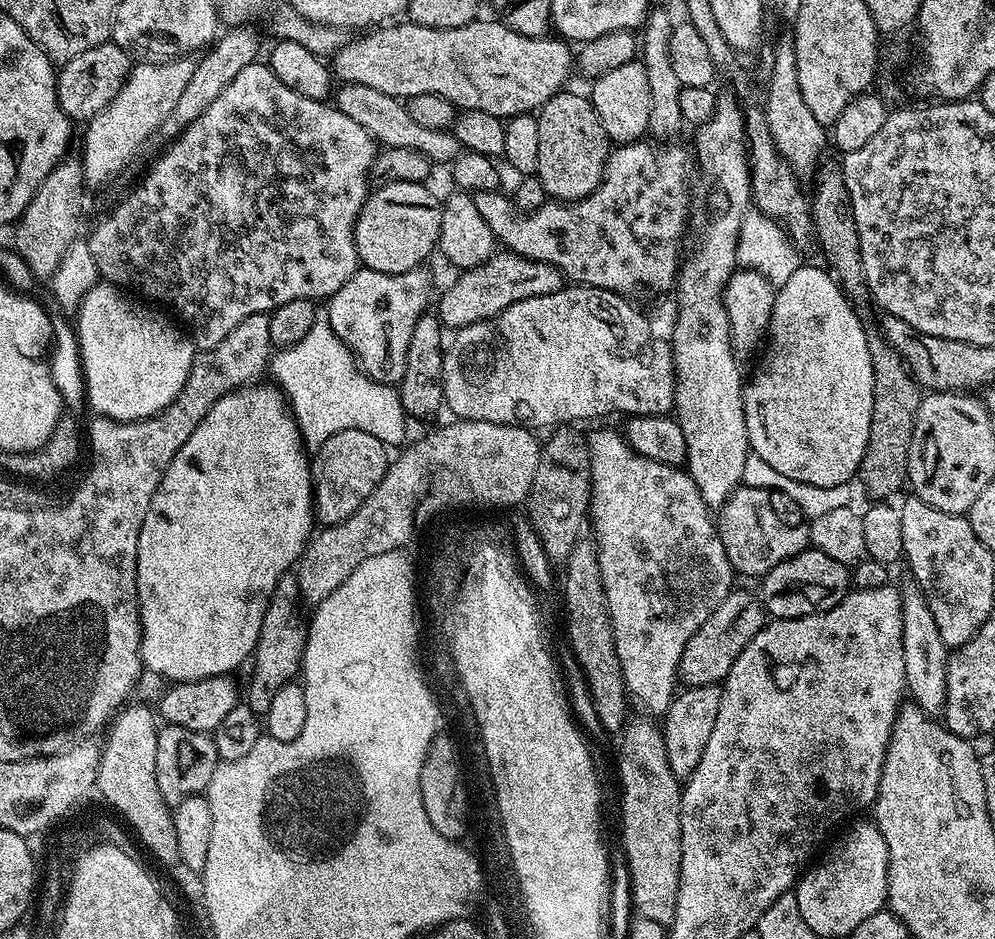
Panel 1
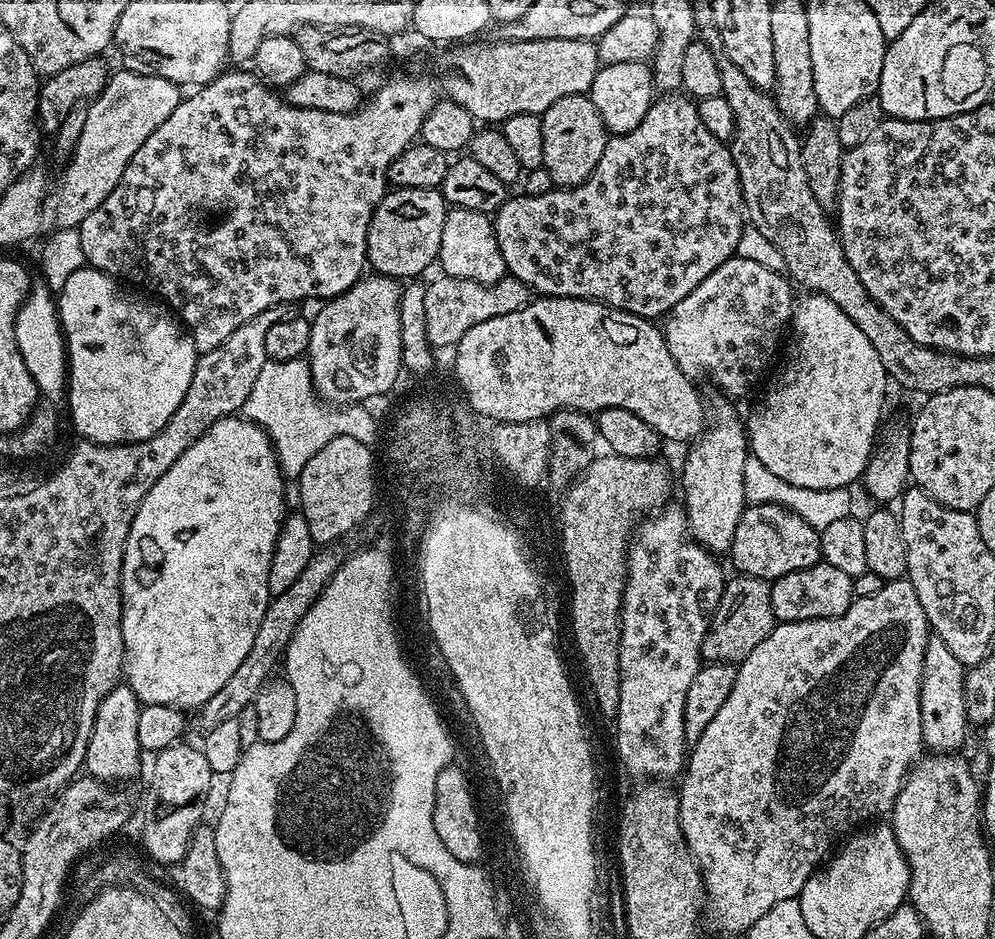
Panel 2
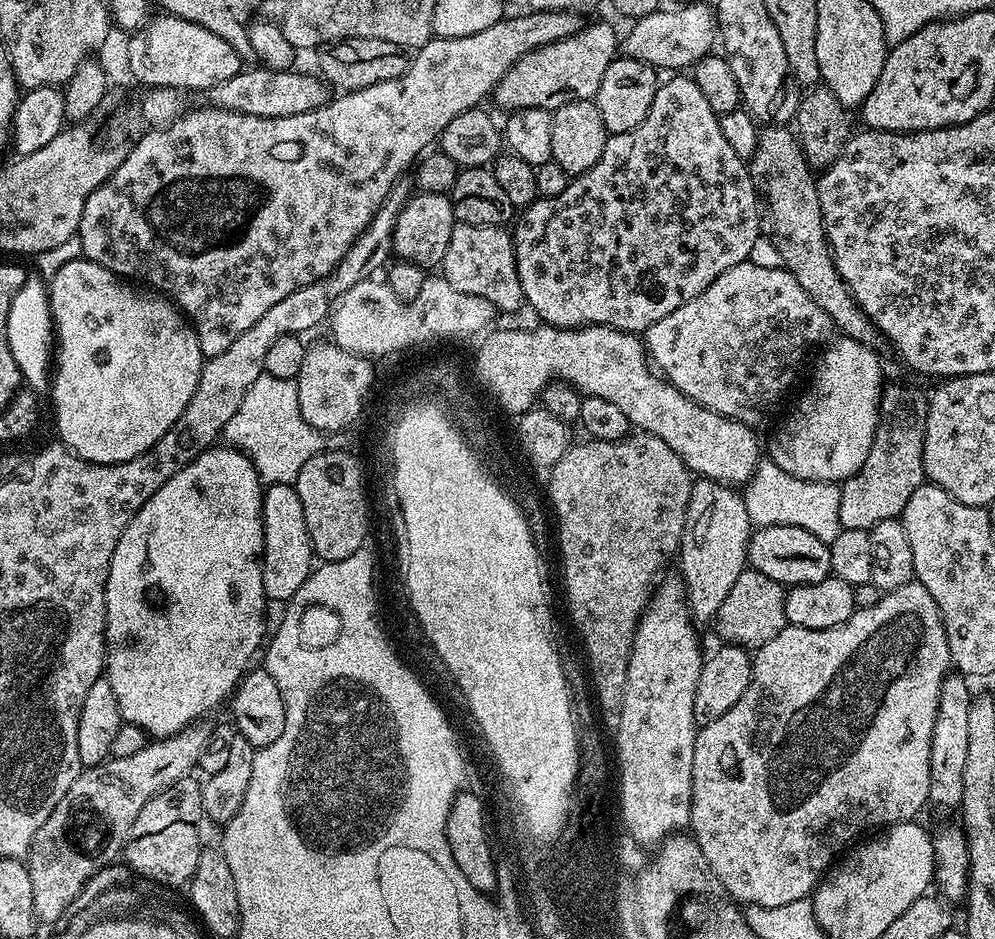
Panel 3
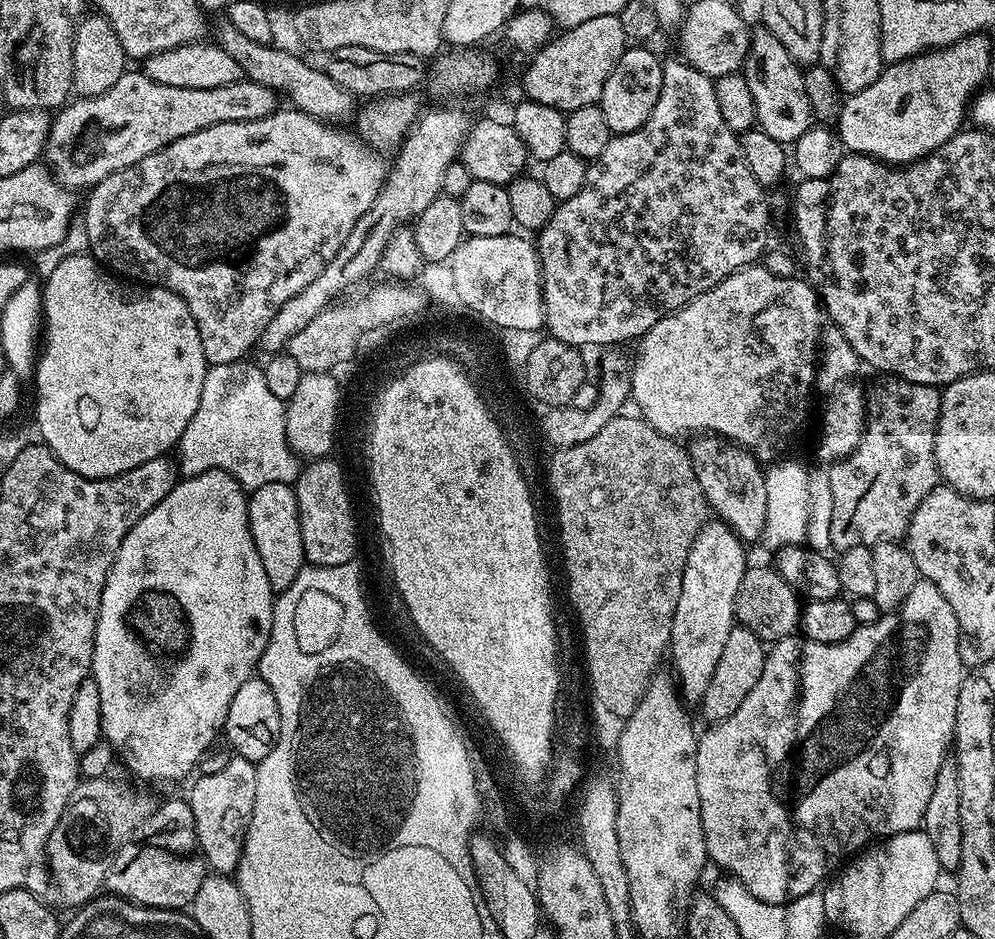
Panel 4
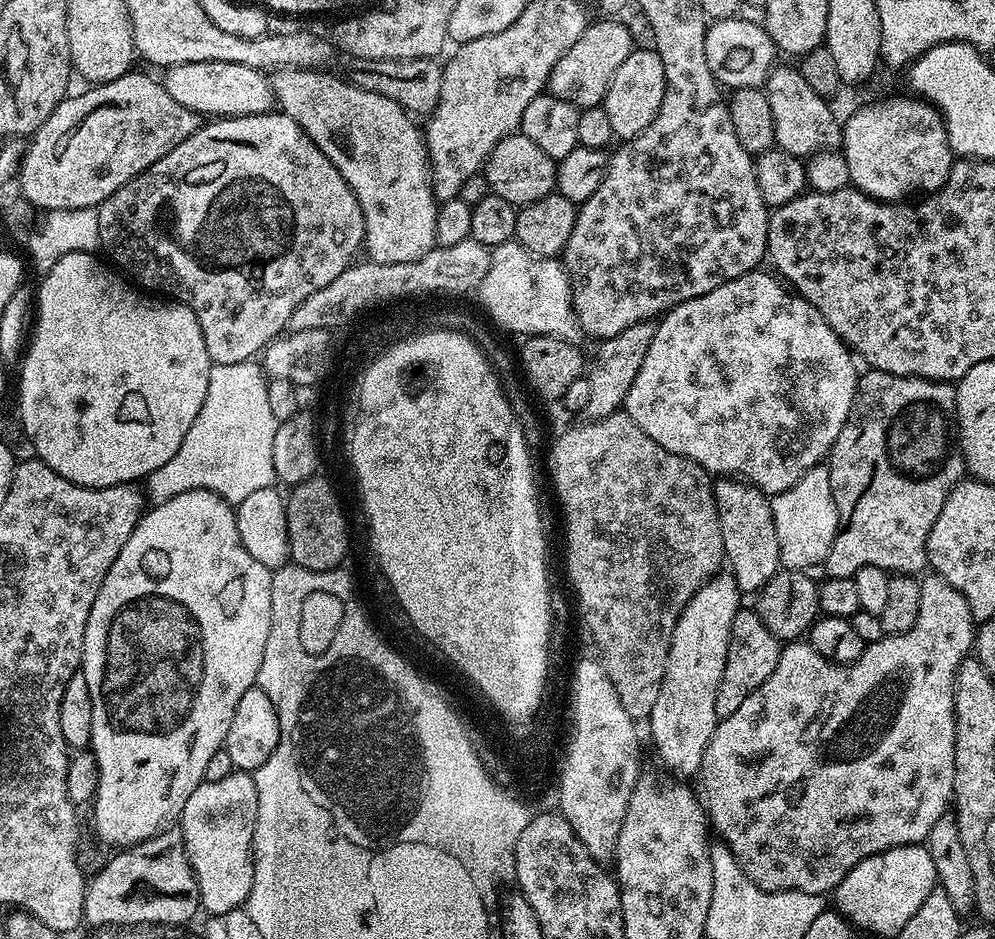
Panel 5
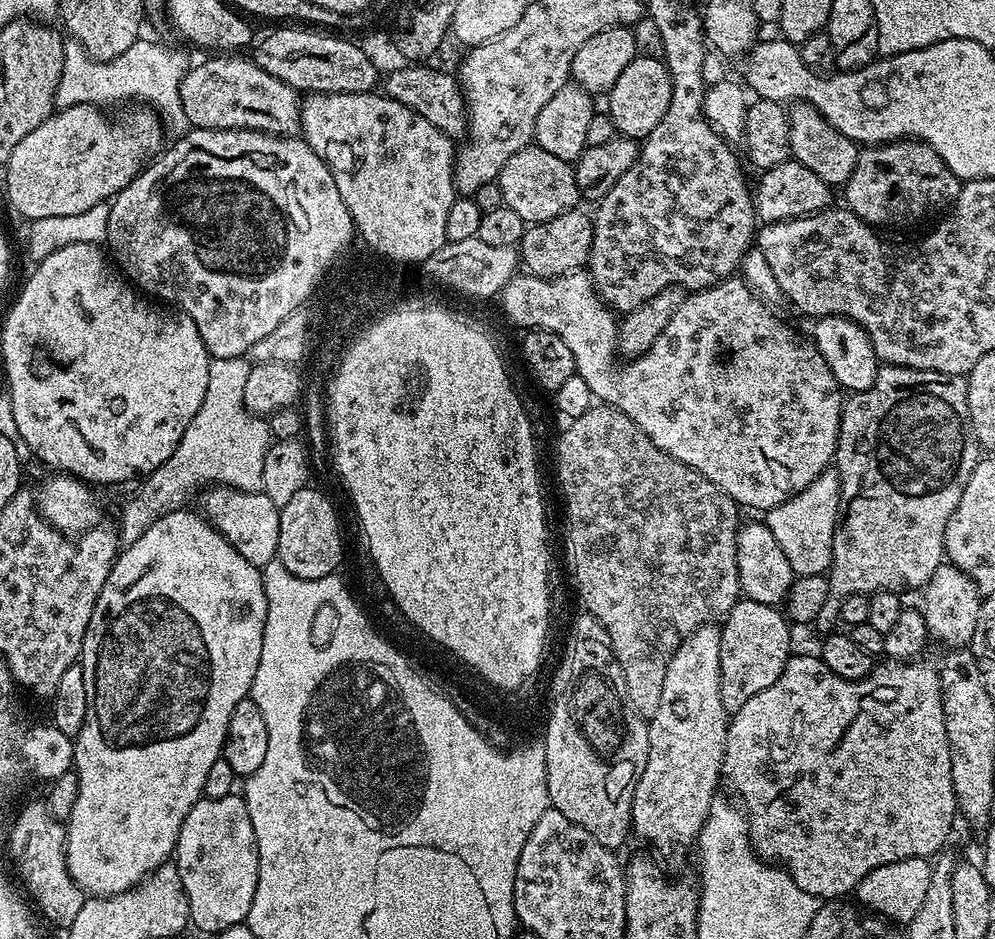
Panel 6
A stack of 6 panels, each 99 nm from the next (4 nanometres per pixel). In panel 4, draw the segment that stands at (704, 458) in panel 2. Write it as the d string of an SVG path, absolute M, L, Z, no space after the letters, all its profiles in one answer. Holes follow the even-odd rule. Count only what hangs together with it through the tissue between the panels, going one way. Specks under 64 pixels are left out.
M712 518L705 522L694 538L694 546L690 546L690 554L686 558L686 570L682 574L682 594L678 594L678 606L672 619L672 643L670 660L676 667L674 680L678 691L685 701L699 702L706 694L706 686L710 686L710 678L714 678L714 670L718 667L718 658L722 658L722 649L726 647L726 638L730 638L730 630L737 623L736 599L742 586L742 578L750 561L744 557L745 541L737 536L736 531L728 523Z

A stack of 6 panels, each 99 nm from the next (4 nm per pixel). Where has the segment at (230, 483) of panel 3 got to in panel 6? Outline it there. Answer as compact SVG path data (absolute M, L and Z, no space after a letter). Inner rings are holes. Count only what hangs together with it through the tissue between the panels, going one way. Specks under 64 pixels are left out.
M177 510L157 516L156 521L142 534L142 538L138 538L138 542L127 545L117 555L106 578L106 586L102 586L102 594L98 594L98 602L94 602L94 614L90 614L90 626L86 630L80 651L78 663L86 678L86 720L82 722L82 730L74 738L72 750L78 794L66 821L64 858L74 882L92 896L113 896L125 892L127 888L133 888L175 853L176 839L183 820L201 798L210 766L221 759L224 739L230 726L230 714L234 714L234 706L238 706L238 702L249 699L254 674L258 674L258 662L262 658L266 590L261 569L246 562L246 558L242 558L242 554L238 554L238 550L234 550L234 546L230 546L223 534L216 531L199 511L184 511Z

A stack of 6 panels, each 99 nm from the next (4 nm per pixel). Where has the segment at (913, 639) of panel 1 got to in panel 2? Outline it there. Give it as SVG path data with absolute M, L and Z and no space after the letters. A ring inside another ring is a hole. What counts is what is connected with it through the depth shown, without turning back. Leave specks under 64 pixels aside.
M935 634L929 635L926 654L922 658L922 682L920 683L920 709L922 710L922 738L925 749L936 754L956 754L961 751L970 725L964 697L964 673L966 665L954 658L946 642Z

